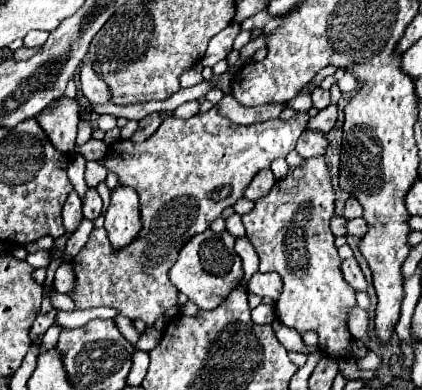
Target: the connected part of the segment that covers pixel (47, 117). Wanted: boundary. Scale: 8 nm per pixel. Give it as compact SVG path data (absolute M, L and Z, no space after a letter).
M62 97L62 107L58 111L42 111L36 121L46 131L52 145L62 153L74 153L76 149L76 129L80 123L78 103Z

